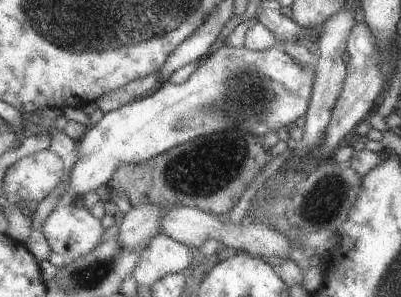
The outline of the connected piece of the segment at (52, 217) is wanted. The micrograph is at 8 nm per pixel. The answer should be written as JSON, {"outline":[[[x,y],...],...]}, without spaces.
{"outline":[[[66,205],[54,209],[46,217],[42,231],[52,253],[60,253],[66,261],[74,261],[90,253],[102,241],[106,229],[100,219],[82,205]]]}

